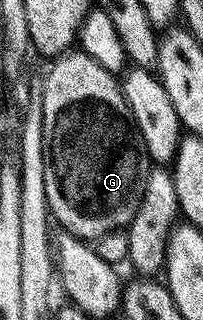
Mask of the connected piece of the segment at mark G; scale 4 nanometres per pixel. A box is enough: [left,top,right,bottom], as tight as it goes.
[41,52,153,244]

